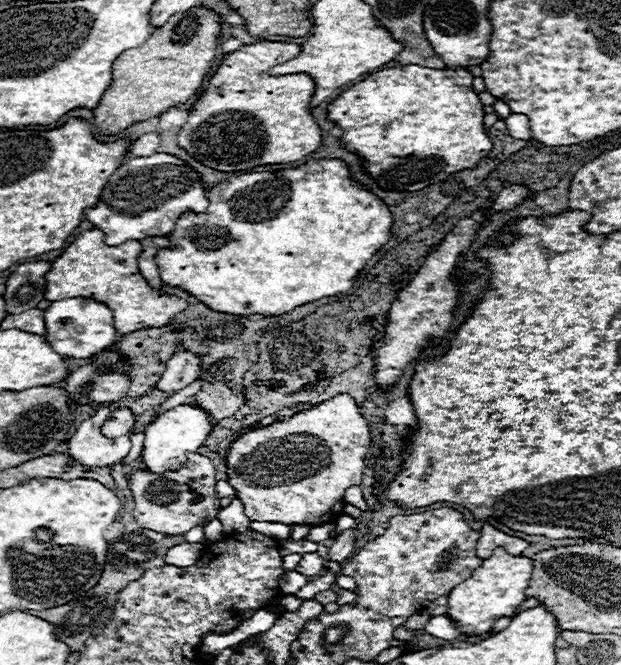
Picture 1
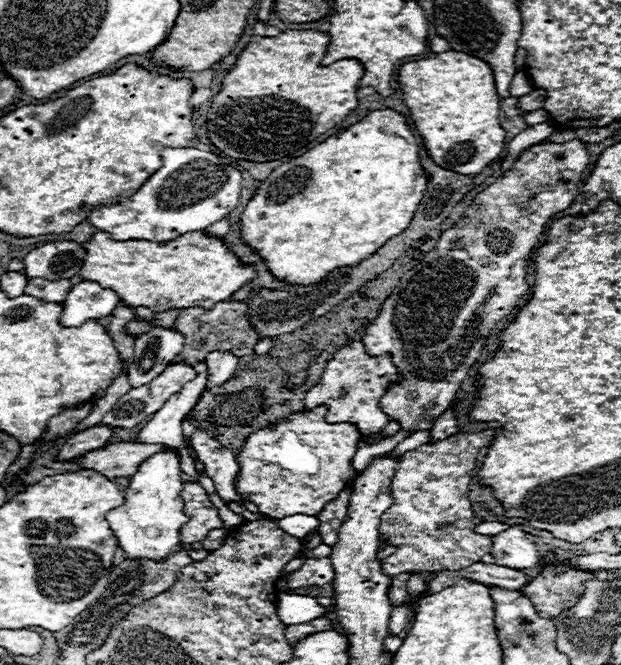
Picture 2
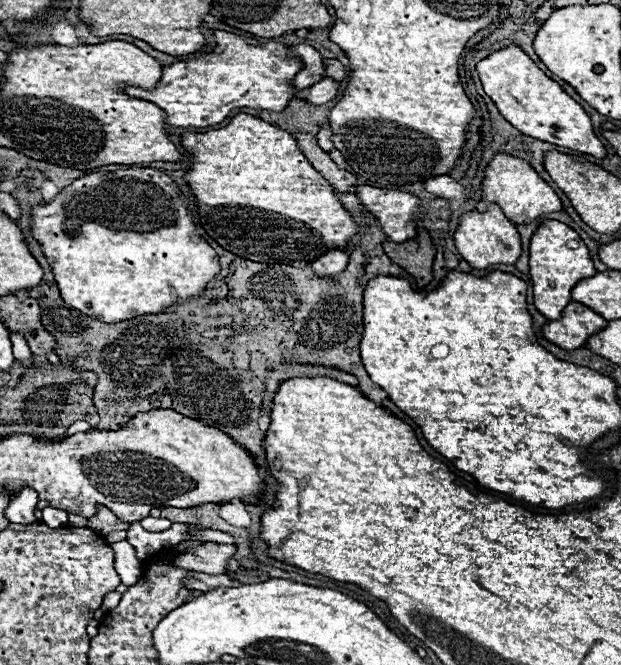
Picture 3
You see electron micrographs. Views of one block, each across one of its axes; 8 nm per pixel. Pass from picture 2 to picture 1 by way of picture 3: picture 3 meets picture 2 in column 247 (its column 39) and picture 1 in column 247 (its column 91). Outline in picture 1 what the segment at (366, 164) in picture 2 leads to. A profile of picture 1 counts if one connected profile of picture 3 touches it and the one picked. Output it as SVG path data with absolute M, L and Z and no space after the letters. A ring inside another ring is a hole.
M320 158L320 160L310 160L310 162L306 162L298 168L290 168L290 170L250 172L250 174L242 174L242 176L236 176L236 178L228 178L228 180L220 182L218 186L214 186L212 190L208 190L208 200L210 200L210 206L204 214L184 214L182 218L178 218L176 228L170 234L170 240L174 242L174 248L160 250L158 256L156 256L156 264L158 264L162 280L166 284L178 286L178 288L190 292L192 296L202 300L212 310L224 312L224 314L280 316L280 314L292 312L294 308L298 308L302 304L346 292L346 290L352 288L354 278L360 274L360 270L366 266L366 262L390 240L392 212L388 212L388 208L384 206L384 202L376 194L372 194L370 190L366 190L366 186L356 182L350 176L348 164L338 160L338 158Z

